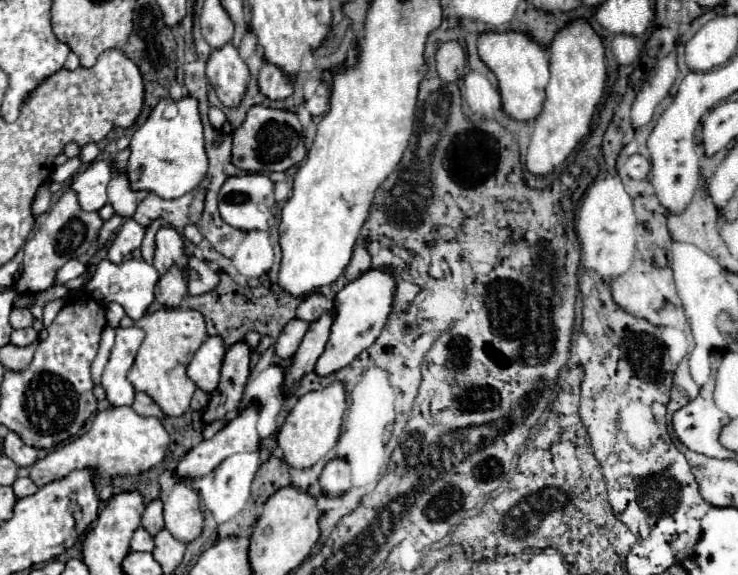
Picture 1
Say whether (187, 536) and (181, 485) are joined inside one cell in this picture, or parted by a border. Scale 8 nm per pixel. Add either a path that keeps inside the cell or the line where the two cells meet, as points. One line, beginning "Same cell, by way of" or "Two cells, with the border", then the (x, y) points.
Same cell, by way of (182, 511)

